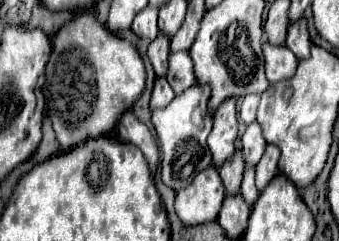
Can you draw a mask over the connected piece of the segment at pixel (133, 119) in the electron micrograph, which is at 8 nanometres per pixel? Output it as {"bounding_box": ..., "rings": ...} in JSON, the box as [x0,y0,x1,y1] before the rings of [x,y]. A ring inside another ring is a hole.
{"bounding_box":[116,111,160,171],"rings":[[[126,111],[124,117],[118,121],[116,125],[116,131],[118,131],[118,137],[126,143],[132,143],[134,147],[138,147],[148,163],[150,163],[150,169],[156,171],[158,169],[158,163],[160,163],[160,149],[158,149],[158,141],[156,137],[152,135],[152,131],[132,113],[132,111]]]}

